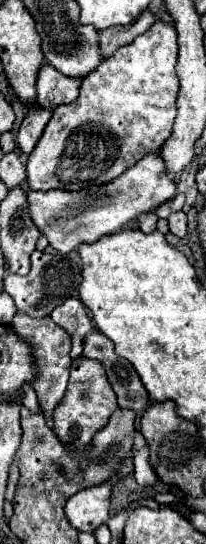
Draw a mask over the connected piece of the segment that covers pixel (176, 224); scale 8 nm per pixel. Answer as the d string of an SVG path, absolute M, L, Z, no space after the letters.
M174 212L170 218L168 218L168 226L170 226L170 232L178 238L184 238L188 234L188 218L184 212Z

